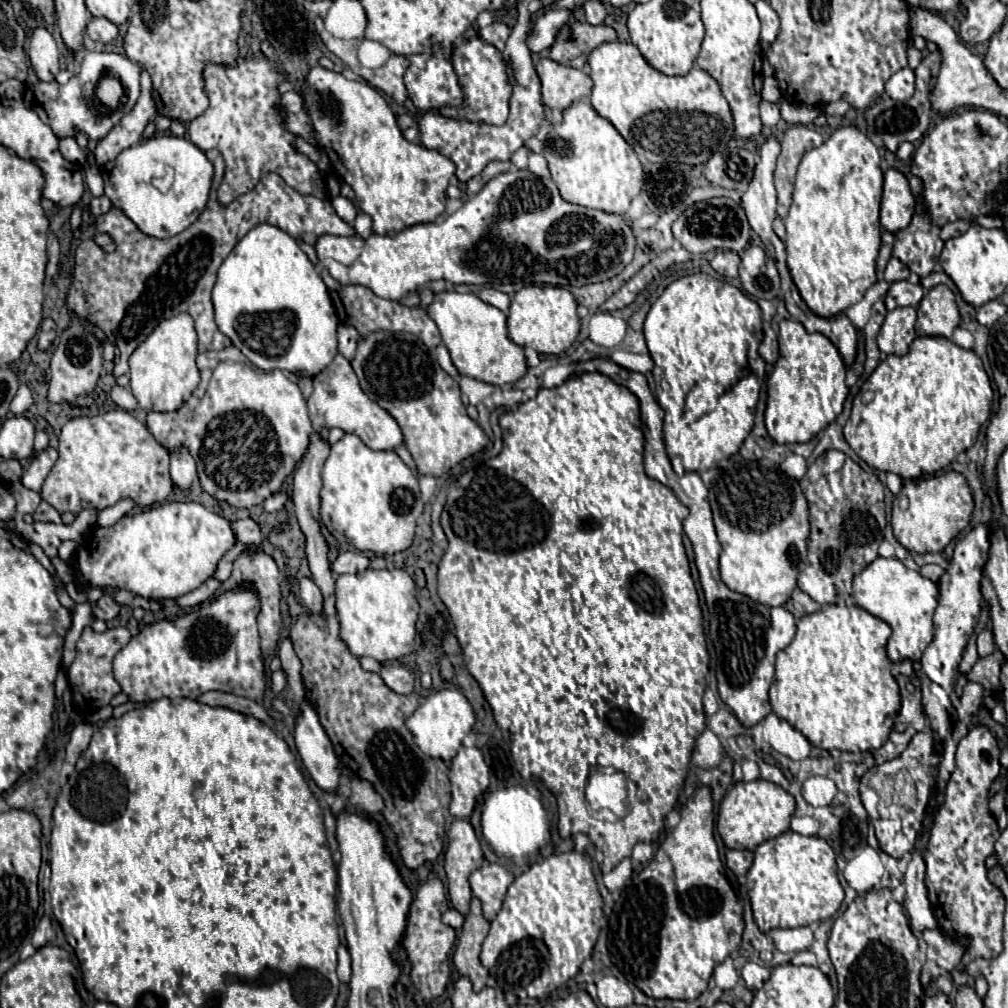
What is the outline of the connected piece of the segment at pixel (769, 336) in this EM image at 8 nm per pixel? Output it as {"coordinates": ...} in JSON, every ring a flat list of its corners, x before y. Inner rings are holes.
{"coordinates":[[765,326,765,336,763,336,763,342,759,346,759,354,761,358,767,362,767,364,773,364,779,356,779,348,777,348,777,332,771,328,771,326]]}

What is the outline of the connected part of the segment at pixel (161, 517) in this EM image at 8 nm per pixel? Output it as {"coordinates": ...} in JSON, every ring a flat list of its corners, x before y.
{"coordinates":[[165,502,145,508,139,514,127,514,113,528,95,528,77,550,77,560,73,562,75,580,81,586,127,588,139,596,155,600,177,598,199,588,207,578,211,578,217,562,233,544,235,536,231,532,229,520,223,516,217,516,195,502]]}

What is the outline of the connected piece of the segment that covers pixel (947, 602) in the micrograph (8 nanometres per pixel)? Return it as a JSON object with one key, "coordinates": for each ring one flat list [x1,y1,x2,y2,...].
{"coordinates":[[977,526,965,538,961,538,955,546,949,568,945,570,945,574,939,580,939,606,937,606,935,616,933,616,935,638,927,646,925,654,921,658,923,672,927,674,927,690,929,690,927,698,929,698,929,704,931,704,925,710,929,712,931,728,933,728,937,746,949,734,949,730,947,730,949,710,945,710,945,708,951,708,949,690,953,690,953,686,955,686,955,678,959,674,957,666,961,662,963,648,965,648,969,636,973,634,973,628,975,628,977,618,981,614,981,586,979,584,981,584,983,566,987,562,987,552,989,552,989,540,987,538,989,538,989,528,987,526]]}

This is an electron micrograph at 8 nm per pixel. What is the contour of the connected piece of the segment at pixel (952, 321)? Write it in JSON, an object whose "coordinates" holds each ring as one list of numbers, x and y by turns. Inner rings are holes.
{"coordinates":[[945,284,933,286,917,306,917,336,945,336,951,338,959,326,959,312,955,296]]}

